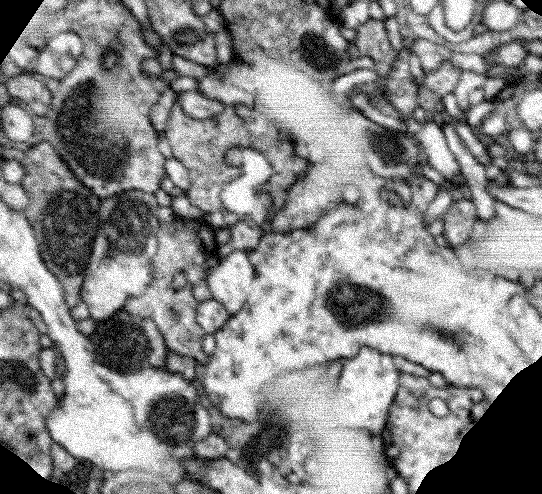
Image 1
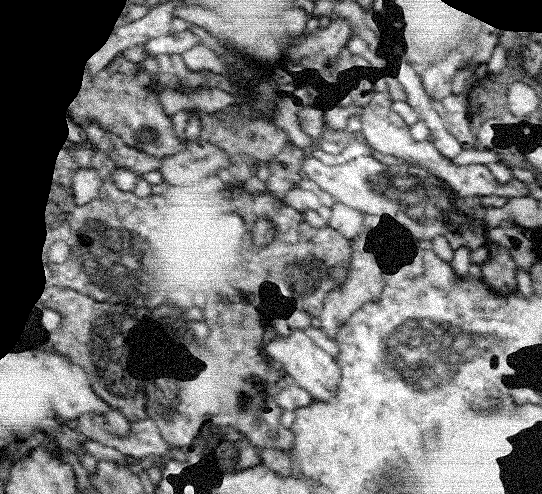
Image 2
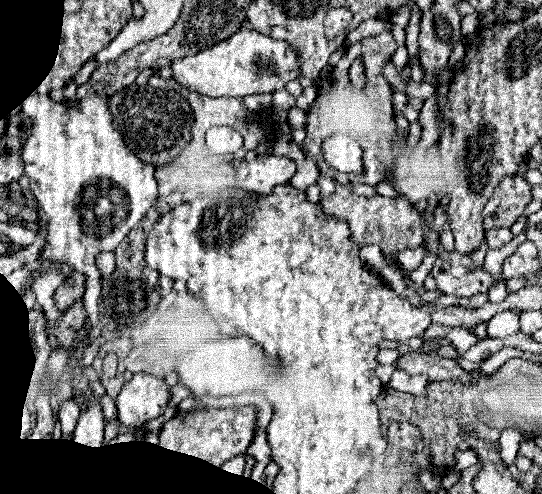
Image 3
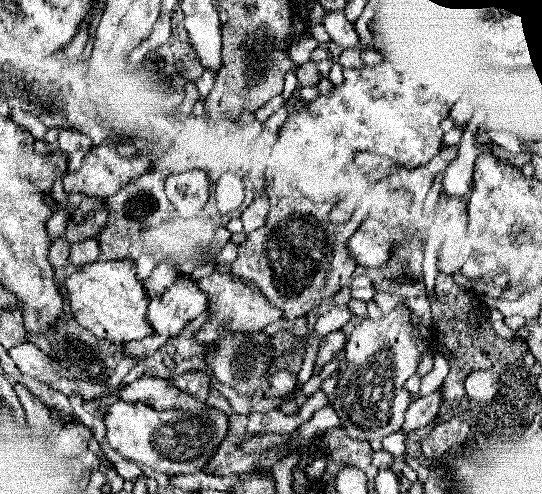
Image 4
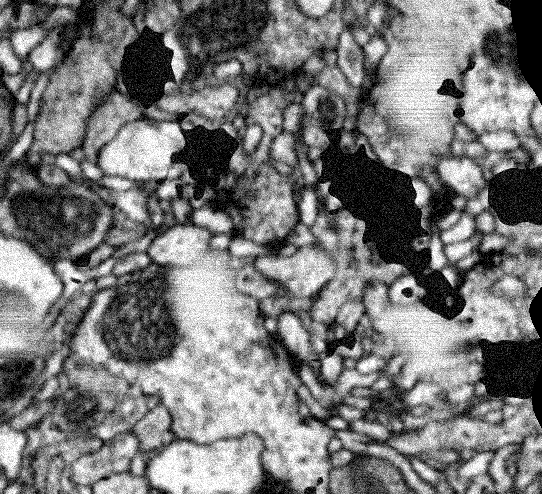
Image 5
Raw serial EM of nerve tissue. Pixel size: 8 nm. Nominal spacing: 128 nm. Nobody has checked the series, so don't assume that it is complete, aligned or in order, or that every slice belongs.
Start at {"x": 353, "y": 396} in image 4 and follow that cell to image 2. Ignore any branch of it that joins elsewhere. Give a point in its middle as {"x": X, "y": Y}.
{"x": 429, "y": 206}

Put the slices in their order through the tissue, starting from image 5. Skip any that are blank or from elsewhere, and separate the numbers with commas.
5, 3, 1, 2, 4

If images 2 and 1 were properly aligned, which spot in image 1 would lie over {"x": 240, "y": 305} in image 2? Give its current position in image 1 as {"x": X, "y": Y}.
{"x": 200, "y": 224}

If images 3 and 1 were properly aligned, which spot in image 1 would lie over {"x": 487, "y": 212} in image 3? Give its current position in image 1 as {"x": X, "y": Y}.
{"x": 375, "y": 71}

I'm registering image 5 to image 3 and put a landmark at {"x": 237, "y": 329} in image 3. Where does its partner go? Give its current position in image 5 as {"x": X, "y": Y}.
{"x": 188, "y": 430}

